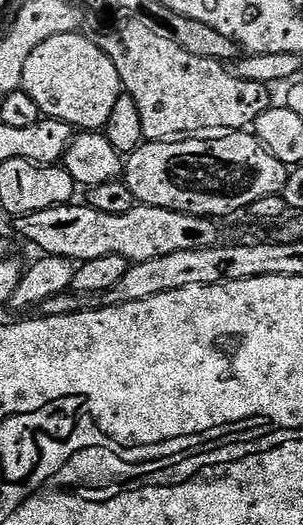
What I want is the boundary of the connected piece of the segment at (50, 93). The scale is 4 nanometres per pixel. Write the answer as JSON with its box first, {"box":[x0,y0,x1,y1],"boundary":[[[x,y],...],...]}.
{"box":[21,32,124,132],"boundary":[[[83,32],[53,36],[45,44],[37,44],[29,52],[29,60],[25,60],[21,89],[33,96],[40,115],[56,118],[83,132],[102,131],[113,113],[113,104],[124,93],[113,60]]]}

